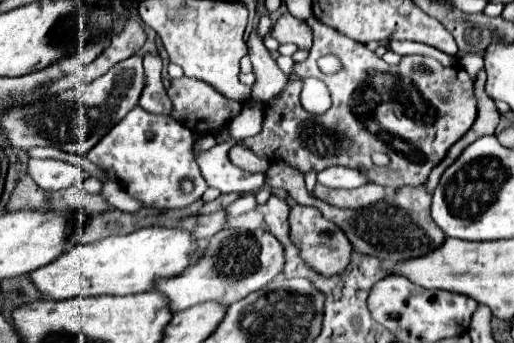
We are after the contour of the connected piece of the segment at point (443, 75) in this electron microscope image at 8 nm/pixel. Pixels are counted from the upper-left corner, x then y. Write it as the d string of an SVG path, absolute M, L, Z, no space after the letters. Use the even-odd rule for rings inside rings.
M310 17L310 19L306 19L306 23L310 25L313 33L313 45L309 51L308 59L304 61L304 63L294 63L294 67L292 67L292 75L296 75L298 79L288 79L288 85L276 95L276 97L272 97L270 101L266 101L264 103L264 109L262 109L262 113L264 113L264 121L262 121L262 131L258 133L258 135L254 135L254 137L248 137L248 139L242 139L242 141L238 141L240 145L244 145L244 147L248 147L250 151L254 151L258 157L264 157L264 159L268 159L268 161L284 161L286 165L290 165L292 169L296 169L296 171L300 171L300 173L310 173L310 171L322 171L322 169L326 169L326 167L332 167L332 165L342 165L342 167L350 167L350 169L358 169L358 171L362 171L366 177L368 177L368 181L372 181L372 183L376 183L376 185L382 185L382 187L390 187L390 189L400 189L400 187L406 187L406 185L410 185L410 187L418 187L418 185L424 185L426 183L426 179L428 179L428 175L430 175L430 171L446 157L446 153L448 153L448 149L472 127L472 123L474 123L474 119L476 119L476 99L474 99L474 81L468 77L468 73L462 69L462 67L458 67L458 65L454 65L454 67L444 67L444 65L440 65L436 59L430 59L430 57L420 57L420 55L408 55L408 57L402 57L402 61L400 61L400 65L396 65L396 67L392 67L392 65L386 65L380 57L376 57L376 53L374 51L370 51L366 45L362 45L362 43L358 43L358 41L352 41L350 37L346 37L346 35L342 35L342 33L336 31L336 29L332 29L332 27L328 27L328 25L324 25L324 23L320 23L316 17ZM322 55L336 55L338 59L340 59L340 69L362 69L362 135L334 135L334 131L332 129L322 129L322 125L318 123L320 121L320 117L322 115L336 115L336 113L344 113L346 111L346 107L348 107L348 103L350 103L350 97L352 97L352 75L350 75L350 71L338 71L338 73L332 73L332 75L326 75L326 73L322 73L320 71L320 67L316 65L316 59L320 59ZM304 77L316 77L316 79L320 79L320 81L324 81L324 85L330 89L330 97L332 97L332 107L326 111L326 113L322 113L322 115L314 115L314 113L310 113L310 111L306 111L302 105L300 105L300 91L302 91L302 79ZM372 153L384 153L384 155L388 155L388 159L390 159L390 163L388 165L376 165L374 161L372 161Z

